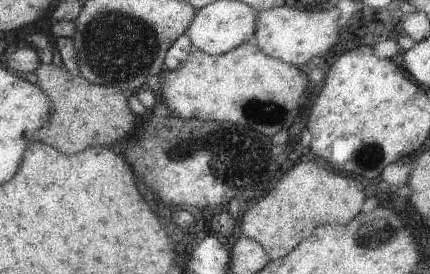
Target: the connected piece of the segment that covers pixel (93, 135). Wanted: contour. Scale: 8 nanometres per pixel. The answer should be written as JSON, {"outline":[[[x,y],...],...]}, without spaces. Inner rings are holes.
{"outline":[[[40,62],[35,72],[38,75],[37,85],[49,96],[53,105],[51,107],[53,115],[50,115],[49,123],[45,123],[45,127],[41,127],[41,131],[37,131],[37,135],[35,135],[37,141],[47,143],[51,147],[57,147],[57,151],[77,153],[77,151],[83,151],[85,147],[91,147],[91,145],[111,147],[113,143],[123,139],[133,129],[135,117],[131,115],[131,109],[127,105],[127,97],[123,93],[119,93],[117,88],[92,84],[79,73],[73,75],[68,68],[58,67],[55,64]]]}

